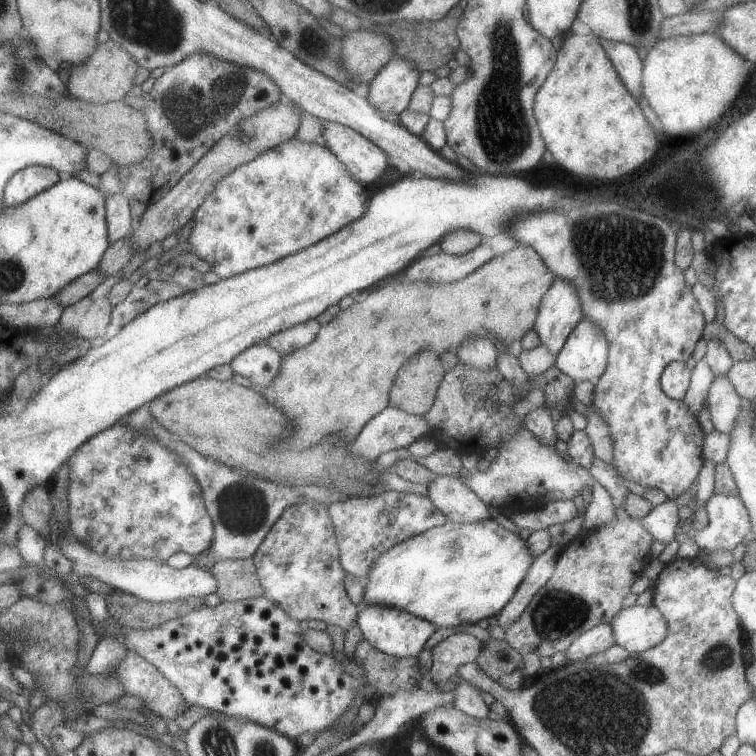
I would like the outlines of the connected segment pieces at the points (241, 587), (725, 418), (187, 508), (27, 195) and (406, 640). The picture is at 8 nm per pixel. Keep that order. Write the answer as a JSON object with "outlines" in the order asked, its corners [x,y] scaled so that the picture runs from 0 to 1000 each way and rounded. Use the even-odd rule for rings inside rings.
{"outlines":[[[[336,739],[287,742],[278,754],[290,769],[287,787],[295,795],[320,795],[351,788]]],[[[962,496],[947,497],[940,504],[931,529],[946,570],[960,575],[970,566],[978,541],[991,534],[972,519]]],[[[157,558],[152,563],[127,574],[112,585],[111,589],[107,589],[91,606],[89,616],[93,618],[93,696],[98,705],[123,728],[143,733],[147,738],[159,735],[164,739],[221,741],[221,738],[226,738],[234,730],[243,730],[250,738],[254,738],[261,733],[271,731],[282,722],[284,709],[283,690],[276,680],[275,671],[271,669],[265,638],[261,638],[261,634],[253,627],[250,618],[245,616],[231,599],[228,599],[210,583],[180,573],[171,567],[167,561],[163,561],[163,558]]],[[[60,218],[34,220],[12,238],[5,257],[8,272],[24,271],[48,261],[73,246],[83,234],[75,224]]],[[[501,798],[481,799],[474,815],[474,827],[478,829],[483,845],[493,851],[499,860],[525,870],[552,869],[562,848],[578,831],[571,823],[554,817],[541,808]]]]}

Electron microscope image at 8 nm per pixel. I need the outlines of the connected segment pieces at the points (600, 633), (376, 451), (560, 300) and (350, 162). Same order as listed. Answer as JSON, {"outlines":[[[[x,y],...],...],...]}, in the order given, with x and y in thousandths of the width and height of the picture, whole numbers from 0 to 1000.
{"outlines":[[[[791,825],[767,839],[746,860],[749,878],[765,877],[792,865],[812,851],[811,837],[804,825]]],[[[513,536],[483,562],[460,595],[493,612],[508,598],[540,591],[552,578],[566,573],[563,556]]],[[[733,365],[726,381],[716,393],[705,435],[714,454],[734,472],[771,418],[759,376]]],[[[422,160],[426,161],[425,189],[452,212],[478,243],[493,243],[507,230],[512,212],[497,189],[455,164]]]]}

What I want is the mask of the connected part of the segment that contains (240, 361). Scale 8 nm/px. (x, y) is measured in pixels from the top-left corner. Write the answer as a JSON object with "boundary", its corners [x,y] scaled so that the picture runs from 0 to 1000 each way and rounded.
{"boundary":[[[356,454],[335,456],[320,466],[304,483],[313,495],[332,503],[333,511],[348,516],[370,493],[376,471]]]}

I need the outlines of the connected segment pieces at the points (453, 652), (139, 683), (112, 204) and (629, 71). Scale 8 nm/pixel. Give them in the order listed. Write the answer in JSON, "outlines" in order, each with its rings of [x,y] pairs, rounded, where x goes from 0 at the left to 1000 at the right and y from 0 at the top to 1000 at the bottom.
{"outlines":[[[[603,836],[586,844],[569,860],[571,880],[565,897],[578,909],[586,907],[606,881],[627,876],[636,853],[635,847],[614,837]]],[[[171,861],[168,868],[153,881],[151,892],[144,892],[155,896],[161,906],[165,909],[168,919],[176,919],[184,922],[185,926],[193,933],[192,938],[201,940],[205,946],[209,946],[216,952],[226,951],[234,952],[245,939],[251,934],[245,926],[243,918],[210,886],[201,876],[197,876],[193,870],[189,870],[184,864]]],[[[161,255],[142,258],[140,270],[143,311],[146,319],[151,321],[179,303],[179,288],[173,286],[169,262]]],[[[792,52],[791,54],[827,116],[841,131],[847,131],[849,128],[849,81],[840,65],[835,60],[803,52]]]]}

